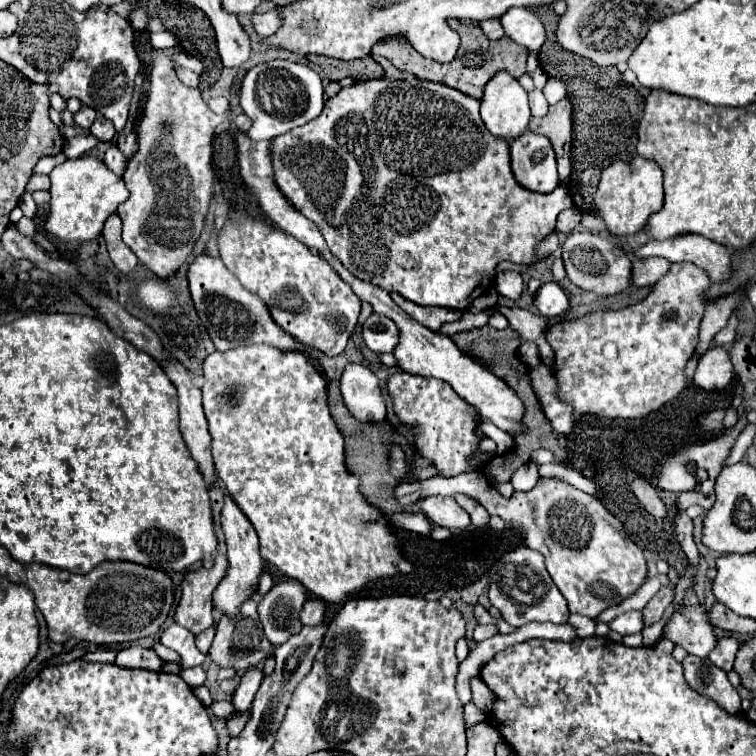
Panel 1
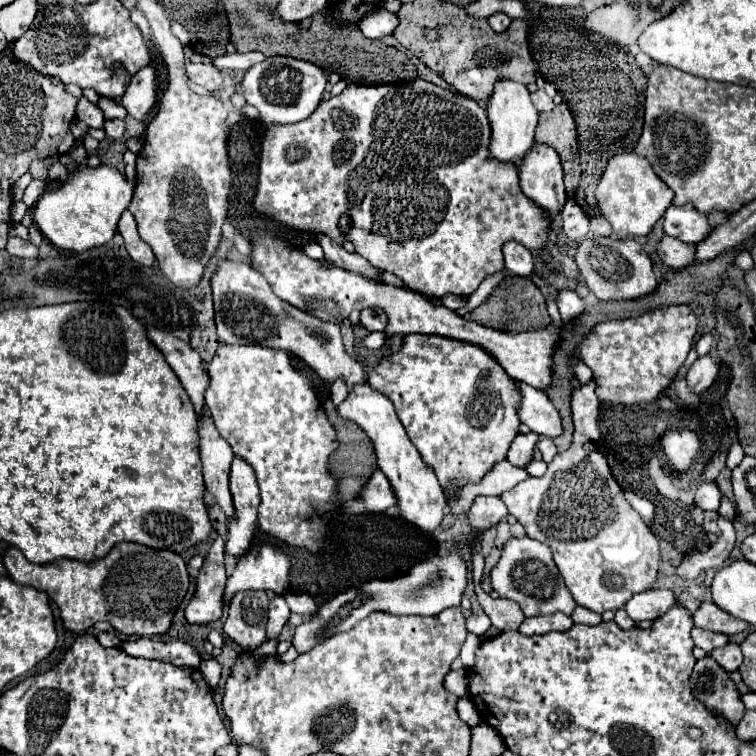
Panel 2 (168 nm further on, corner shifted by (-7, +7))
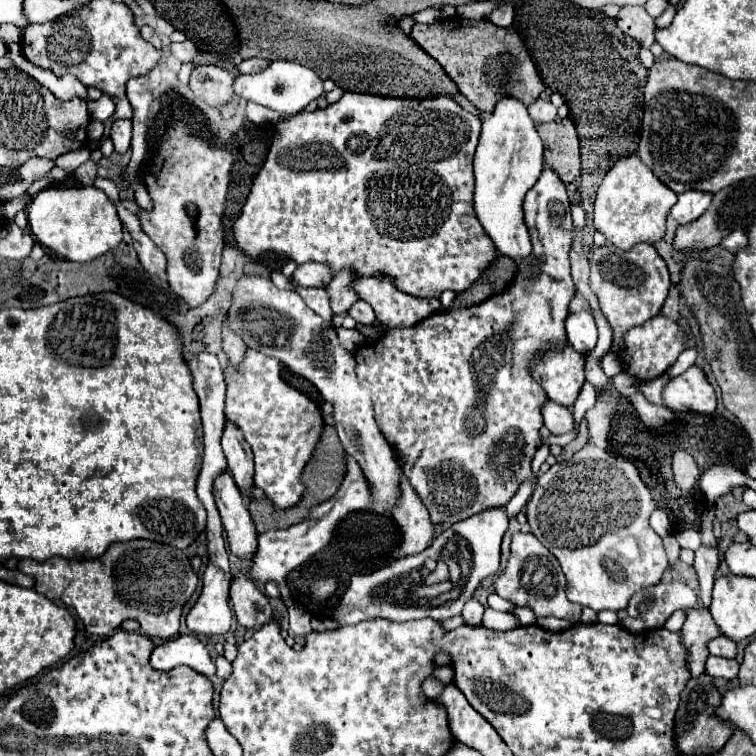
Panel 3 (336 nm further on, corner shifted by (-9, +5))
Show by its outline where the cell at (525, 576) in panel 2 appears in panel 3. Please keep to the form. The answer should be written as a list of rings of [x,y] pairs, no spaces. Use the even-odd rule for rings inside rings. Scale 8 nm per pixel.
[[[516,532],[512,538],[512,554],[506,564],[506,570],[494,582],[496,594],[514,602],[516,606],[532,608],[536,616],[556,616],[572,624],[578,624],[582,616],[582,608],[566,598],[564,584],[566,580],[554,554],[550,554],[550,550],[546,550],[532,532],[528,534]]]

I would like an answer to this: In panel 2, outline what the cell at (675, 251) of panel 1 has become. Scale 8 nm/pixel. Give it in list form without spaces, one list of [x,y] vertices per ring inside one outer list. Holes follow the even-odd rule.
[[[690,204],[676,208],[670,206],[664,214],[664,234],[674,236],[686,244],[700,244],[710,236],[714,228],[708,224],[706,216],[696,212]]]

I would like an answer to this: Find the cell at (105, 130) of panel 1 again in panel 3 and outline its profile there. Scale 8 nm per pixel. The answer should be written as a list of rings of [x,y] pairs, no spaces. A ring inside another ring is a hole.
[[[116,120],[112,124],[112,132],[110,132],[112,144],[114,144],[114,152],[124,154],[130,148],[130,138],[132,138],[132,122],[130,120]]]

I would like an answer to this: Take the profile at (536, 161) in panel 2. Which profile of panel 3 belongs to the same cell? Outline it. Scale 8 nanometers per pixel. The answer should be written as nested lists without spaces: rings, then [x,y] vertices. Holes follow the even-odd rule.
[[[544,168],[540,180],[526,194],[524,216],[526,216],[526,224],[528,224],[530,236],[532,236],[532,254],[530,254],[530,258],[524,258],[524,262],[518,262],[516,278],[512,278],[512,282],[504,288],[504,292],[494,294],[488,302],[480,302],[480,306],[444,308],[444,314],[432,314],[432,318],[424,318],[424,322],[416,322],[416,326],[410,326],[408,330],[392,330],[392,334],[386,334],[384,338],[380,338],[372,348],[358,348],[354,354],[358,380],[372,394],[376,424],[382,430],[388,444],[392,446],[396,458],[400,460],[402,472],[410,480],[410,486],[416,490],[416,494],[420,496],[420,500],[428,508],[432,524],[450,526],[450,524],[460,522],[464,518],[470,518],[478,512],[492,510],[492,508],[504,508],[512,500],[512,496],[518,492],[520,484],[528,482],[534,476],[532,474],[532,460],[534,460],[534,454],[536,454],[540,440],[542,440],[542,436],[540,436],[540,428],[544,426],[542,406],[544,406],[544,402],[548,402],[548,396],[546,396],[544,388],[534,378],[530,378],[532,376],[532,362],[538,356],[548,354],[554,348],[560,350],[568,344],[564,322],[570,314],[570,300],[576,294],[576,286],[574,286],[572,276],[570,276],[570,250],[572,250],[572,232],[574,232],[572,218],[570,218],[570,202],[568,202],[568,194],[566,194],[562,180],[556,178],[556,174],[550,168]]]

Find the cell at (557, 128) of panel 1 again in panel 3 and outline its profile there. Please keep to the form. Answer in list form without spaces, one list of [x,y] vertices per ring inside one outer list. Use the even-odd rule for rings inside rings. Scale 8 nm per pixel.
[[[556,118],[548,124],[536,124],[544,142],[544,162],[564,182],[570,202],[578,204],[580,186],[580,146],[578,134],[570,118]]]

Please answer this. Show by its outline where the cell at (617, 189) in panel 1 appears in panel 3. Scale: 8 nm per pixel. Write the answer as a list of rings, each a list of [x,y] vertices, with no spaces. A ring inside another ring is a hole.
[[[626,156],[608,170],[596,192],[594,226],[620,250],[630,250],[640,242],[654,244],[666,234],[666,216],[674,204],[676,192],[664,186],[638,156]]]

